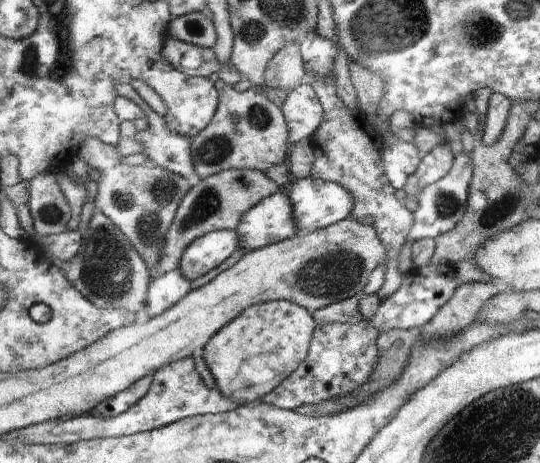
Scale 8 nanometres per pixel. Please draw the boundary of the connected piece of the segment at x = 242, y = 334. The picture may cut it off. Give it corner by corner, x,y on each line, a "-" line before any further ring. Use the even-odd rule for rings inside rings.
270,300
251,305
208,340
203,347
203,359
222,395
230,398
236,406
260,401
304,361
316,326
311,312
288,300

